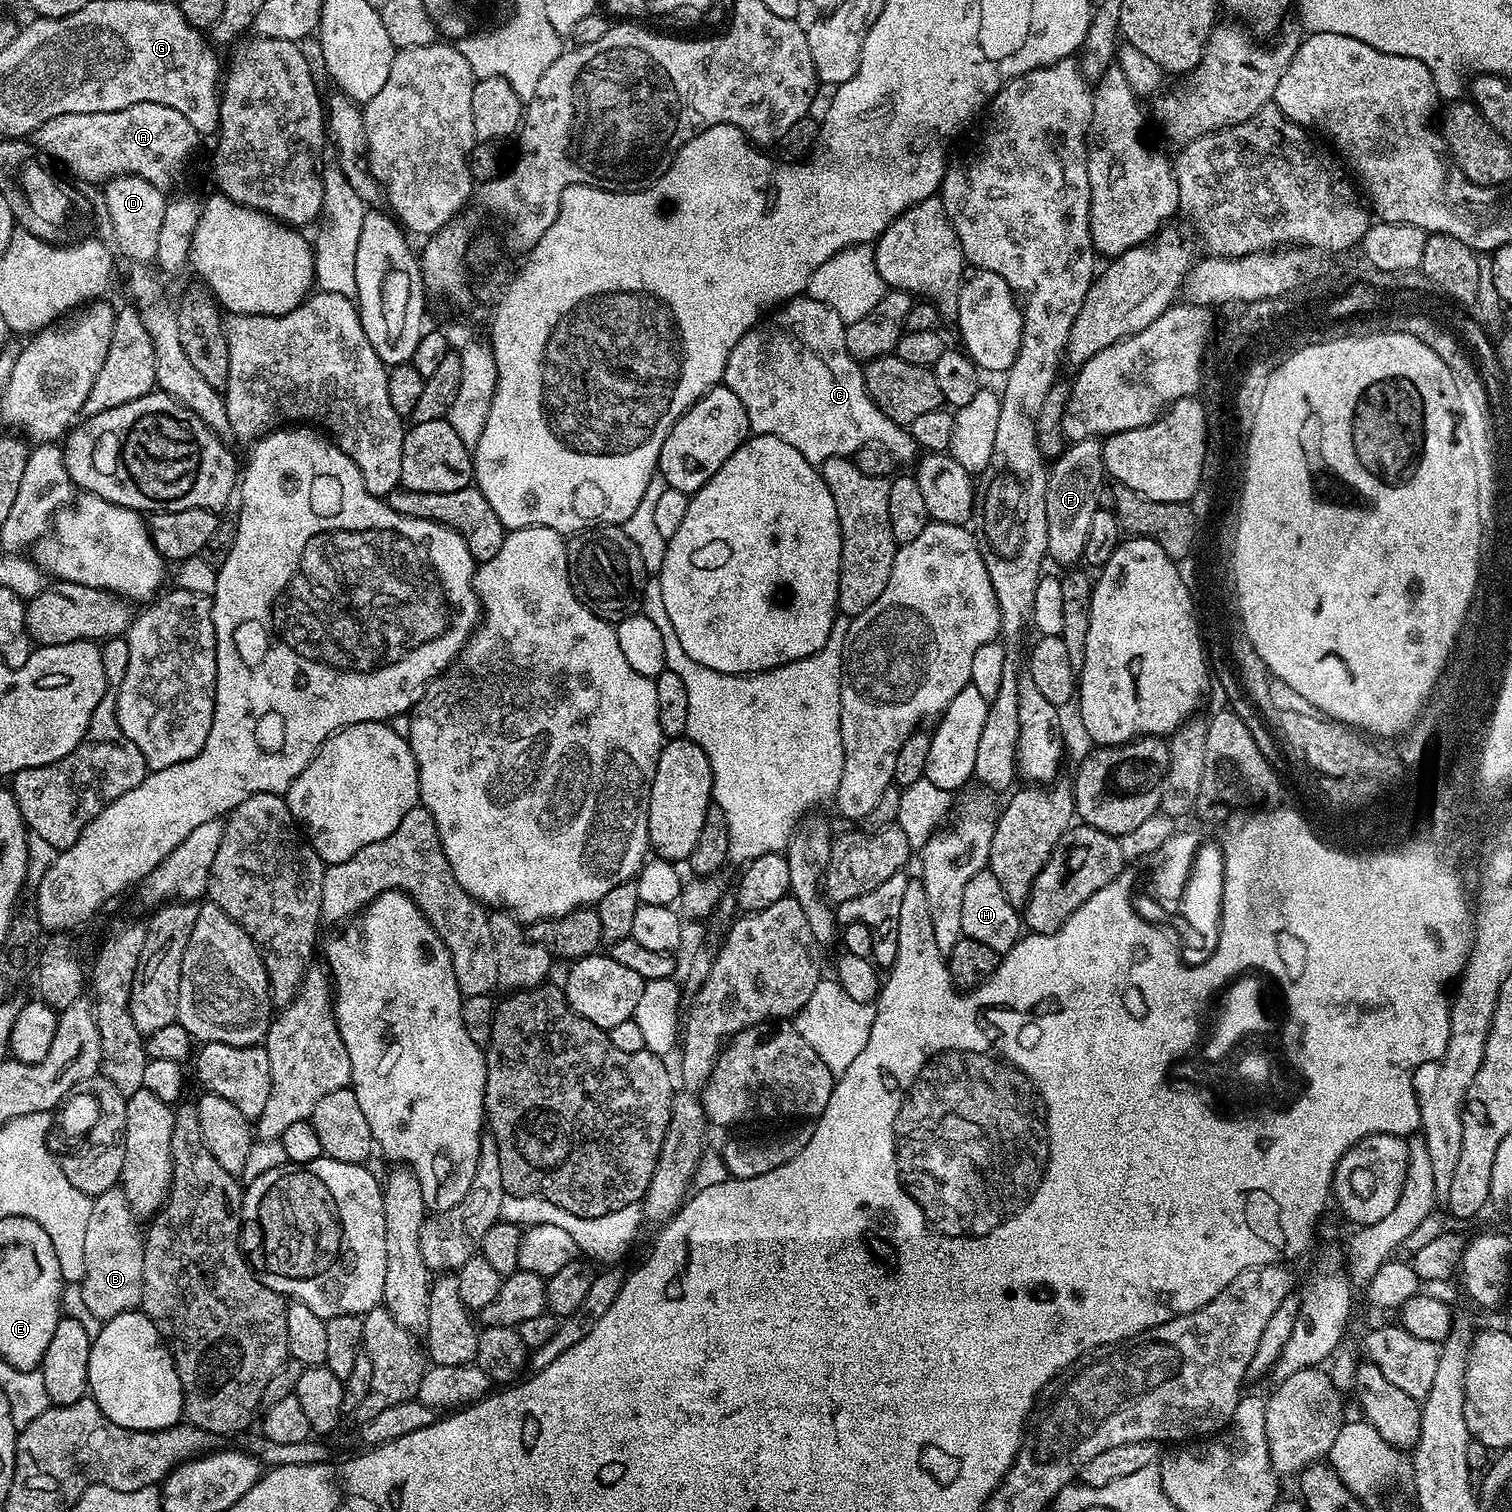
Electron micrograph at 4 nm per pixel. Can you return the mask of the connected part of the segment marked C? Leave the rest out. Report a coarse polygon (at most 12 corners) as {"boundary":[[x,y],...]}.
{"boundary":[[789,300],[730,350],[755,435],[811,464],[911,431],[870,398],[844,320]]}

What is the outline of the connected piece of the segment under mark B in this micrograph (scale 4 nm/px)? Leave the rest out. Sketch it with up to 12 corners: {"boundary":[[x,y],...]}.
{"boundary":[[120,1187],[93,1199],[84,1308],[140,1307],[144,1237]]}

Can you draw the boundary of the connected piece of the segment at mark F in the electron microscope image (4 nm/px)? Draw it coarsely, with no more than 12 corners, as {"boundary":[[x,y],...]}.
{"boundary":[[1099,439],[1069,443],[1051,461],[1046,542],[1051,563],[1083,557],[1096,490]]}

